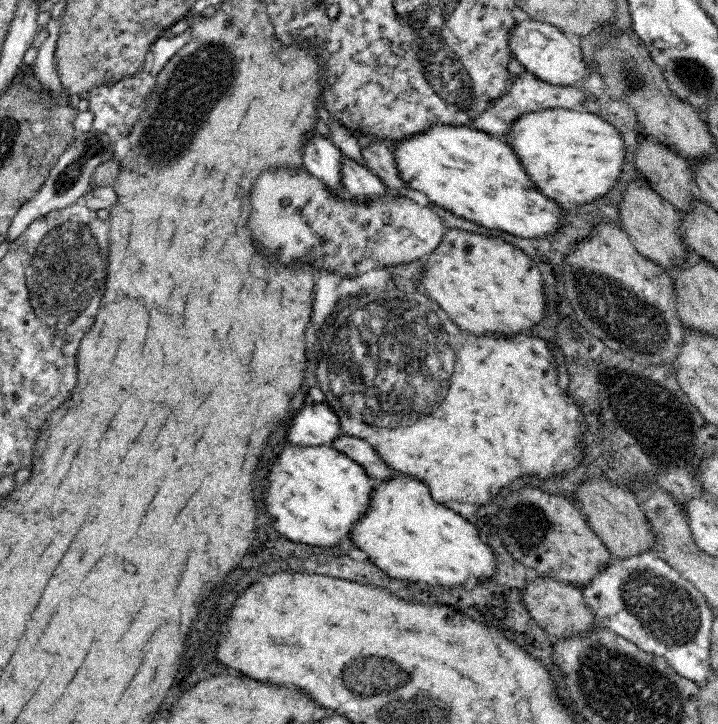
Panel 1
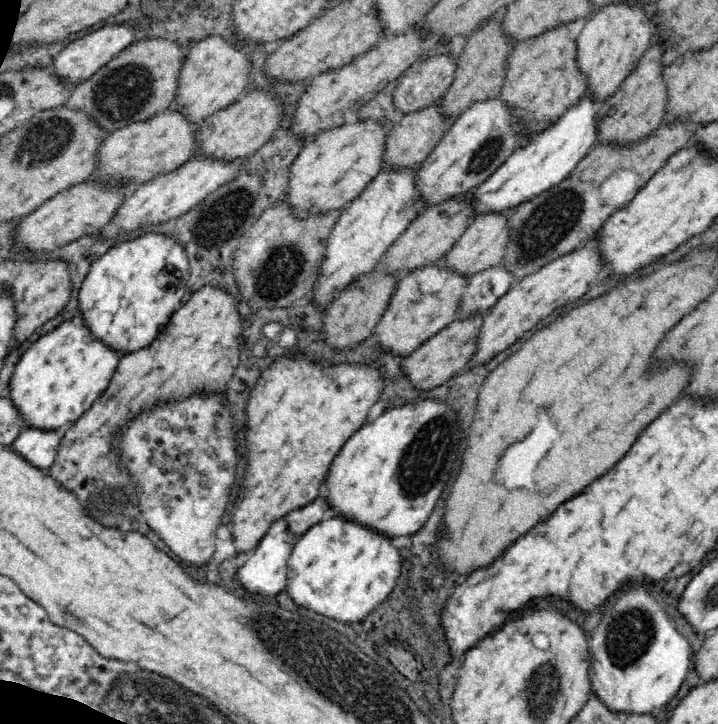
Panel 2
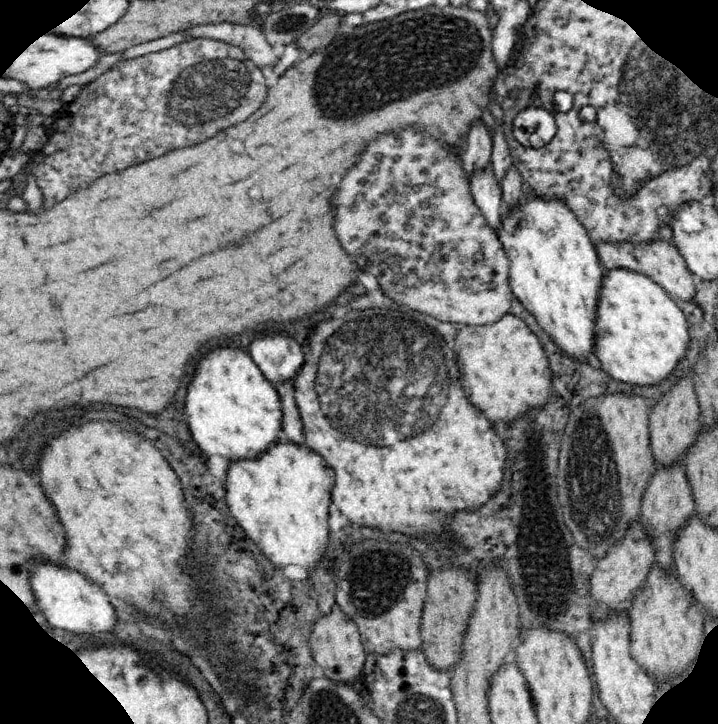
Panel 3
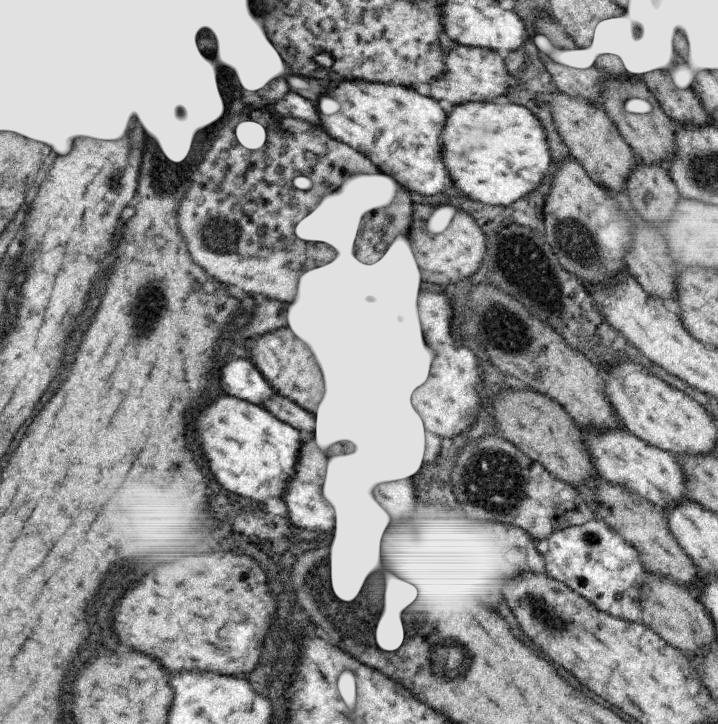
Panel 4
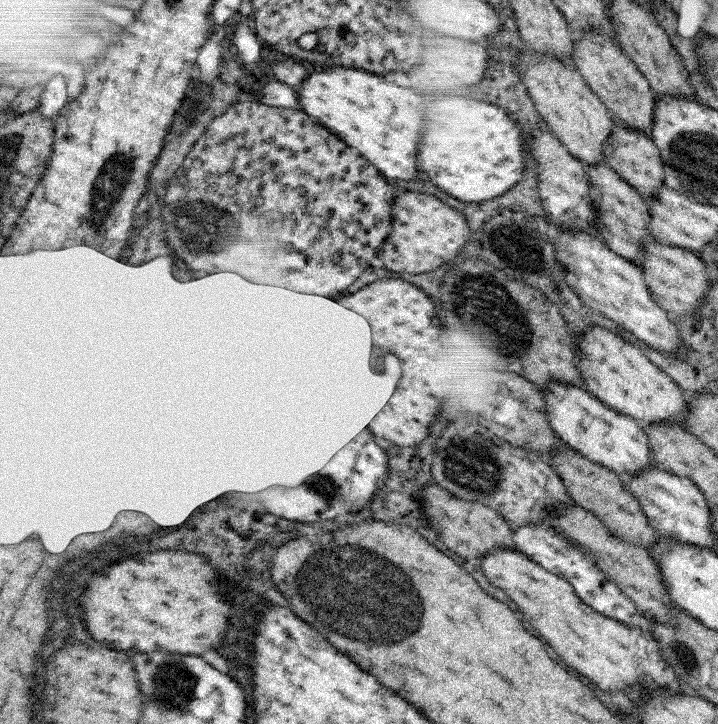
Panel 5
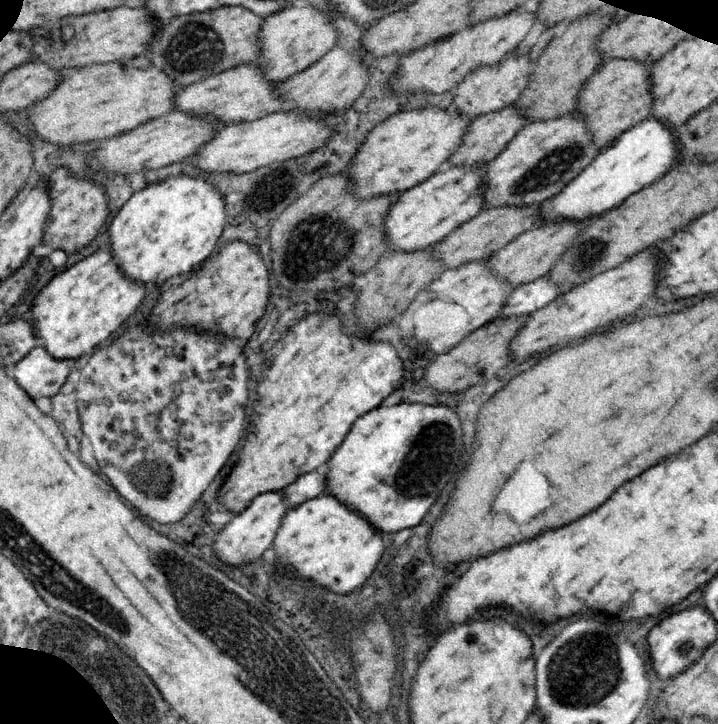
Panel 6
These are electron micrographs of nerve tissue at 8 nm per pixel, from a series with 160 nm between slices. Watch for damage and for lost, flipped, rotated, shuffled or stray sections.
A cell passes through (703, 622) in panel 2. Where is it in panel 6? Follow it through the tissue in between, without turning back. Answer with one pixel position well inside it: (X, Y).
(674, 645)

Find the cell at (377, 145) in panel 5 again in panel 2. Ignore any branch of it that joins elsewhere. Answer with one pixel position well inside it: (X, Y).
(63, 374)

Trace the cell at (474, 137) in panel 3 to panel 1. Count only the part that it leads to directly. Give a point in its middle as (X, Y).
(323, 162)

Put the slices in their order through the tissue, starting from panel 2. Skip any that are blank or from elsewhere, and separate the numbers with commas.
2, 6, 5, 4, 3, 1

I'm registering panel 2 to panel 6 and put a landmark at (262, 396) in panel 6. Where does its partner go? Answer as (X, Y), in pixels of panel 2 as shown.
(270, 414)

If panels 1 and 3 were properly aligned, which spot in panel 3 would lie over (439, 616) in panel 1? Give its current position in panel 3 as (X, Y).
(248, 604)

